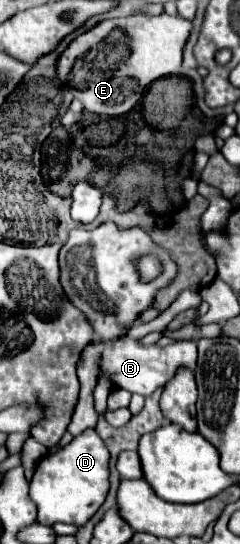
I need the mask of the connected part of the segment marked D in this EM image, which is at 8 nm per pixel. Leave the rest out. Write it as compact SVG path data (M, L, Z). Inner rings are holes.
M94 429L84 431L82 435L74 437L66 447L42 457L30 481L30 497L38 505L38 523L46 527L52 527L54 523L72 523L78 527L84 525L104 503L110 489L108 477L110 477L110 453Z

